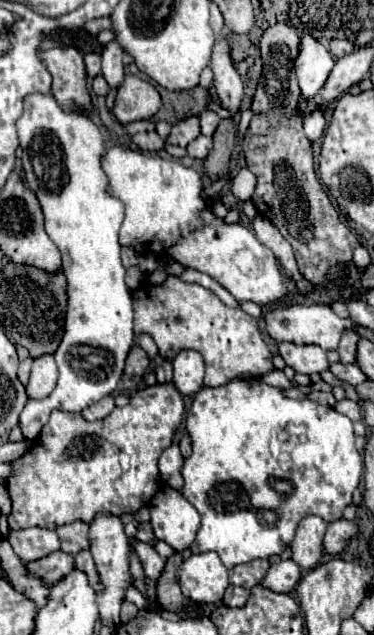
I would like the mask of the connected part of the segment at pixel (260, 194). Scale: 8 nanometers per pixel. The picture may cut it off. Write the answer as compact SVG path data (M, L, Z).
M276 23L266 29L264 41L260 43L264 71L252 101L252 121L244 137L244 159L252 173L258 177L256 193L252 203L258 213L268 217L280 233L290 241L296 253L302 275L320 285L326 279L340 277L340 267L352 261L352 251L358 245L358 237L350 227L342 225L334 205L322 191L320 181L314 173L312 145L304 135L298 113L300 87L294 75L294 57L298 55L300 37L294 27Z

